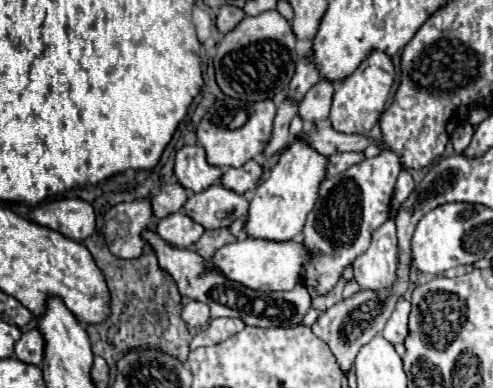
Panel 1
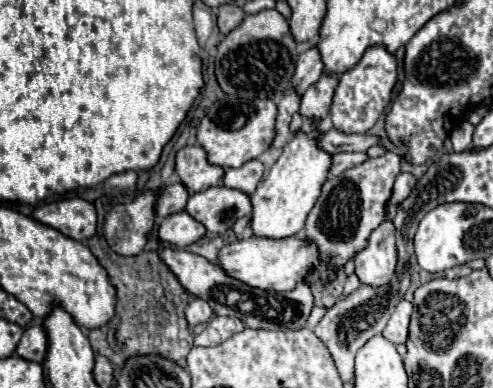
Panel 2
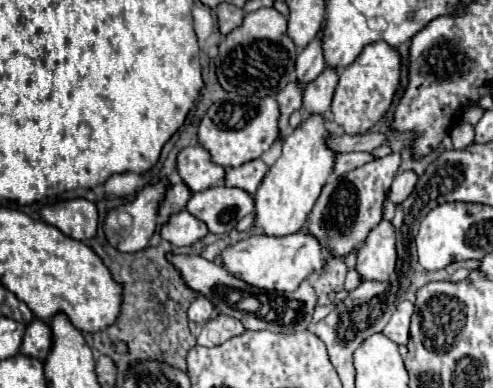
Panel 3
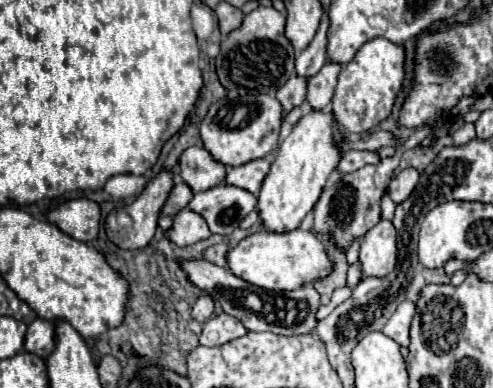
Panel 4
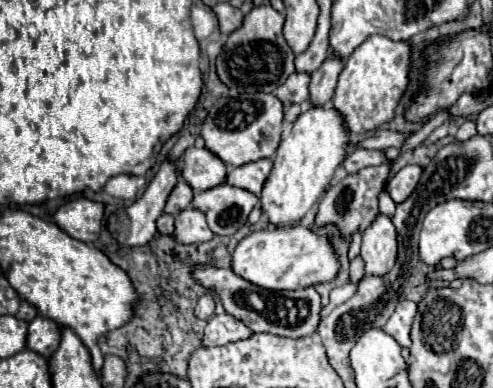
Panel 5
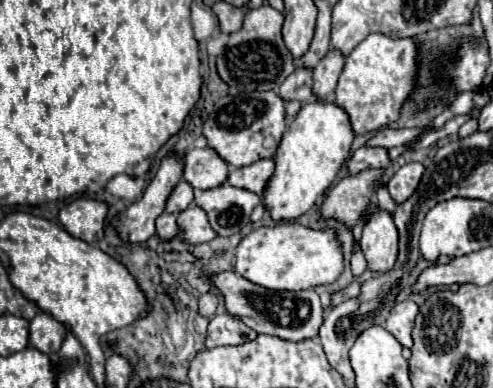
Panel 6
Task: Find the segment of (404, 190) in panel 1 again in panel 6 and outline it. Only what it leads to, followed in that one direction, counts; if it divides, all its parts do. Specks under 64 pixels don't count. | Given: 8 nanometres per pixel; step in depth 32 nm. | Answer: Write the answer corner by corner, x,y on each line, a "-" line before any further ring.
420,162
404,164
388,182
388,190
390,190
392,198
398,204
406,202
414,194
414,190
418,188
422,174
424,174
424,164
420,164

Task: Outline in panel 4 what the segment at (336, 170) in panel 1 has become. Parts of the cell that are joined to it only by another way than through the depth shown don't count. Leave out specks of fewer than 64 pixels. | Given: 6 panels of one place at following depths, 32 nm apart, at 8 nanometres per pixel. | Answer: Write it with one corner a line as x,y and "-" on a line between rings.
348,150
340,164
338,164
338,170
340,172
356,172
358,168
366,166
366,164
378,164
380,162
380,156
378,152
368,152
368,150

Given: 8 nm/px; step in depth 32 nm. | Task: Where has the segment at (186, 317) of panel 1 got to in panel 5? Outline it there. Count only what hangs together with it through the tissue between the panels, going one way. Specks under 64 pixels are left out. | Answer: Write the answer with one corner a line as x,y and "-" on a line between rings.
204,294
204,296
200,296
200,300
198,300
196,316
198,316
198,318
208,320
208,318
214,314
214,308
216,308
216,302
214,302
212,294

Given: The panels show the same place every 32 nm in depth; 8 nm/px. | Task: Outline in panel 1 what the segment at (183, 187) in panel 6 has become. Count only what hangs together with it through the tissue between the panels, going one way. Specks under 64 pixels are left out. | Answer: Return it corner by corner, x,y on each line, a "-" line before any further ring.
166,184
160,188
160,192
156,192
152,196
152,210
154,210
154,216
158,220
166,218
170,212
180,212
182,206
186,204
188,200
188,192
186,188
182,188
180,184

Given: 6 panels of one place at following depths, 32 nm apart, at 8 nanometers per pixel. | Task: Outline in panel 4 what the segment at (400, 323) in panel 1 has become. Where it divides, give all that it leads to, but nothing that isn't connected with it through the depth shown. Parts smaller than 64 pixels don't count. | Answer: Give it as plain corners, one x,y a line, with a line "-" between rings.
404,300
398,304
396,312
392,314
392,318
388,320
388,324
384,326
384,334
392,336
392,340
396,340
400,346
408,346
410,338
408,338
408,330
410,330
410,322
412,316
416,312
416,304
410,300

